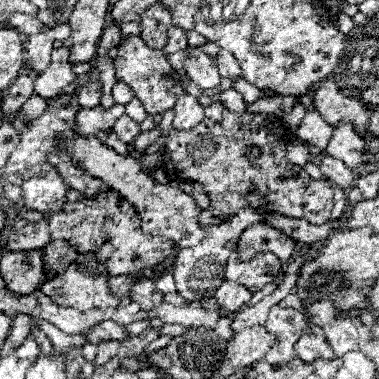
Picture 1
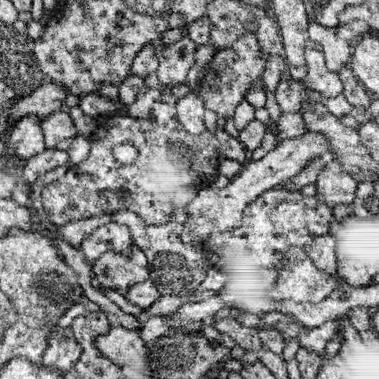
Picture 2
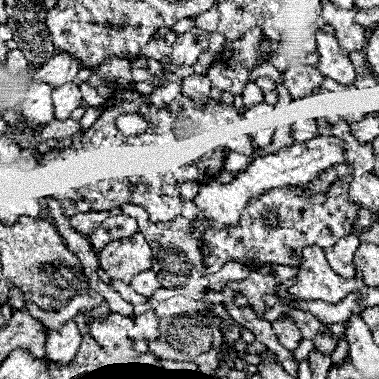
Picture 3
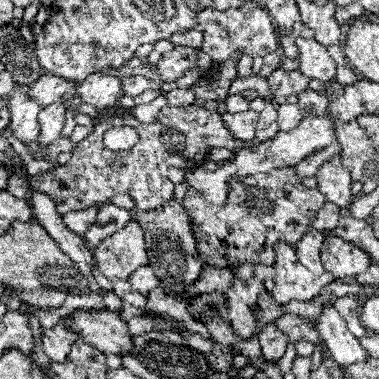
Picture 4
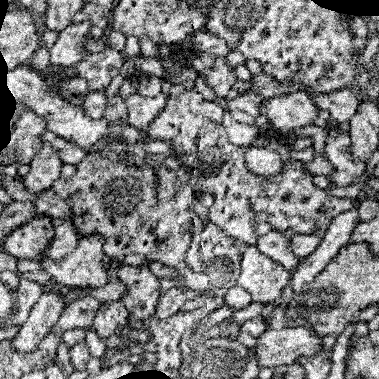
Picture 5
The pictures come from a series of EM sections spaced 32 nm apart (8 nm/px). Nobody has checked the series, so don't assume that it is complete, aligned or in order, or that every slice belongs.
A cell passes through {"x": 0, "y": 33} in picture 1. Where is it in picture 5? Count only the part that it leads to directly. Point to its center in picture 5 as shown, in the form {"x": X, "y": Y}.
{"x": 15, "y": 35}

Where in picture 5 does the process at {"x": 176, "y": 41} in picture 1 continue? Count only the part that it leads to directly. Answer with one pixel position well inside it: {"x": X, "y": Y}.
{"x": 205, "y": 43}

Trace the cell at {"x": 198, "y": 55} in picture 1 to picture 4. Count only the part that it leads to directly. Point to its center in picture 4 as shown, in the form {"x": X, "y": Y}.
{"x": 172, "y": 66}

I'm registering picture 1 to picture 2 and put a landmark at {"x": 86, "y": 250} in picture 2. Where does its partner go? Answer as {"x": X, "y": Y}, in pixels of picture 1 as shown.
{"x": 289, "y": 247}

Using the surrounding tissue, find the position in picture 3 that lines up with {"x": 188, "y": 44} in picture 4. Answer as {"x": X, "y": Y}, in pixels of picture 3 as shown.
{"x": 202, "y": 25}

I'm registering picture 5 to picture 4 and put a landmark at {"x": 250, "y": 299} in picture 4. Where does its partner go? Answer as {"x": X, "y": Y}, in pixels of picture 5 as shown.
{"x": 134, "y": 284}

